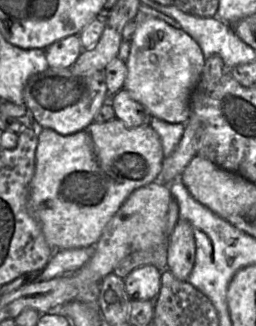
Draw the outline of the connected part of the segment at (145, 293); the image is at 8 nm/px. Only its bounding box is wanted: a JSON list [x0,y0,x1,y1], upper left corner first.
[123,265,161,300]

